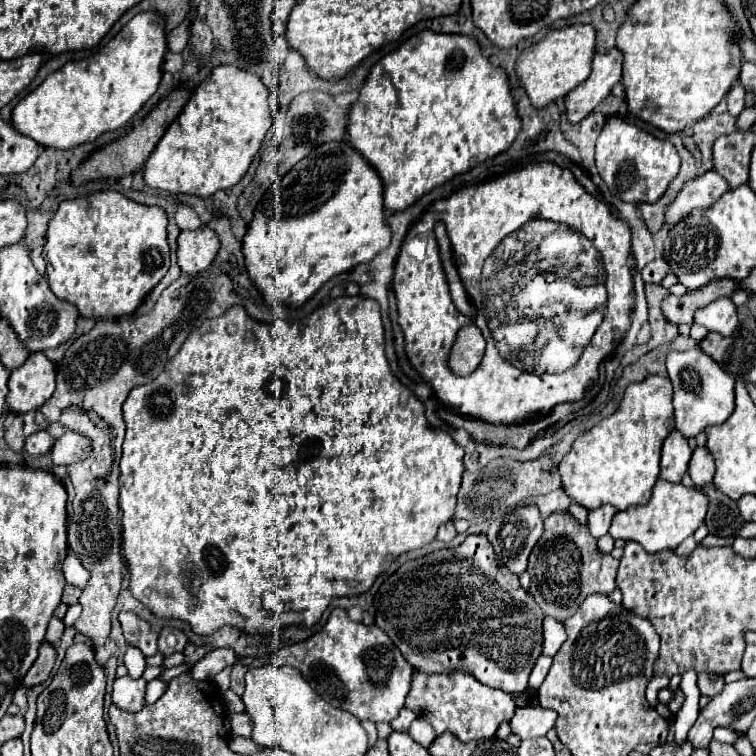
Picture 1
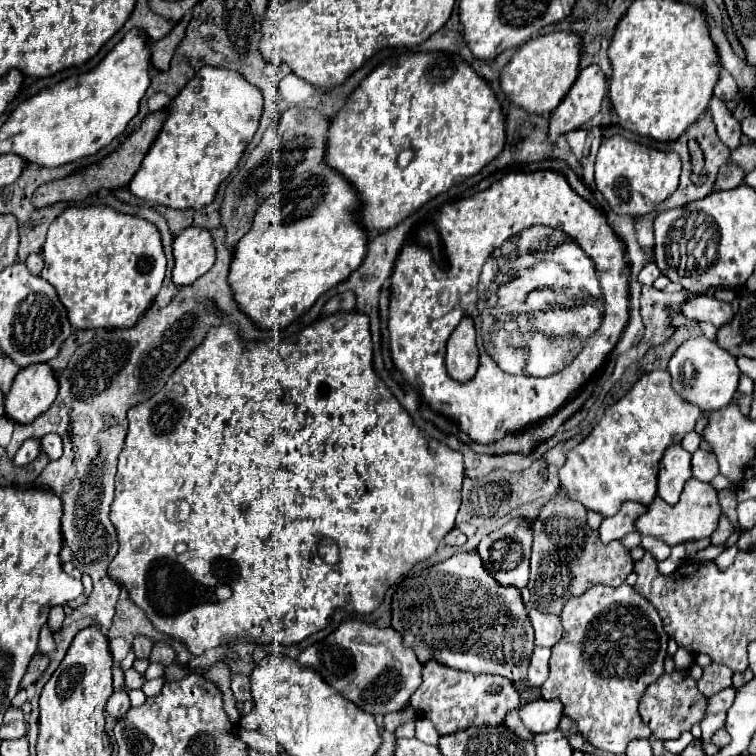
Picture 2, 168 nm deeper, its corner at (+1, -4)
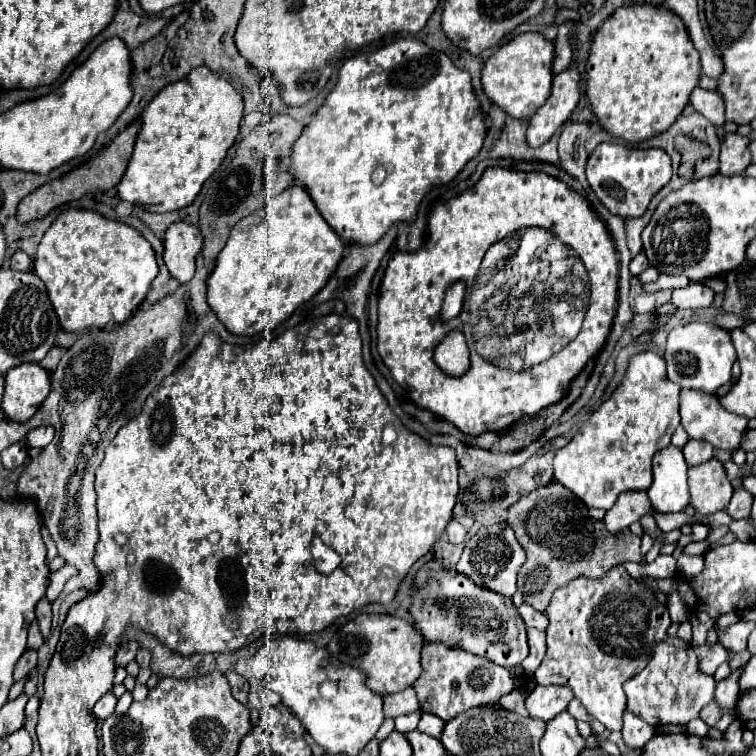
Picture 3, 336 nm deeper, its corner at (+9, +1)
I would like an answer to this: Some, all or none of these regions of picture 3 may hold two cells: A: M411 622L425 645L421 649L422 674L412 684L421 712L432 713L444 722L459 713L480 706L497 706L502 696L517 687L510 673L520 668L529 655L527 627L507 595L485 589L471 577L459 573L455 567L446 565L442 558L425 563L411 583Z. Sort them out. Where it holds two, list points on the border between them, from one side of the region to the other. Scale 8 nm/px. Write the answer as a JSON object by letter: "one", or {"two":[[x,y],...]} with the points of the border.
{"A":{"two":[[425,644],[442,642],[448,646],[456,646],[512,669]]}}

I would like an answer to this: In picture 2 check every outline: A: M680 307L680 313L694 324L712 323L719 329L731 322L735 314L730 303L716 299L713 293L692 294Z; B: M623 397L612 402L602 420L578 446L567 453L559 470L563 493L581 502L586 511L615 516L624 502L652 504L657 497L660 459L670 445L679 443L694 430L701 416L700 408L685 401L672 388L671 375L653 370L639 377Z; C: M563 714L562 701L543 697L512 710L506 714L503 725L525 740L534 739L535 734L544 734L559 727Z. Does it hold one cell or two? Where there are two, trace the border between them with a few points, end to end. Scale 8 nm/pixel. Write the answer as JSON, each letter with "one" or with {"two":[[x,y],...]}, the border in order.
{"A":"one","B":"one","C":{"two":[[519,709],[518,715],[520,720],[534,734]]}}

